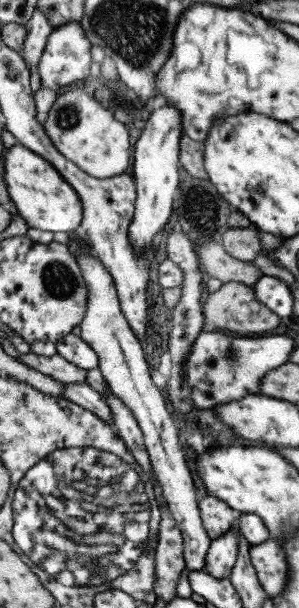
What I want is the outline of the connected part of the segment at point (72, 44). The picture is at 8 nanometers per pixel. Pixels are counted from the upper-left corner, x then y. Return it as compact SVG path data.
M69 22L69 24L63 24L52 30L45 50L41 54L41 60L37 64L41 87L61 92L66 90L71 83L83 80L90 75L92 59L89 50L92 44L85 33L80 22Z

